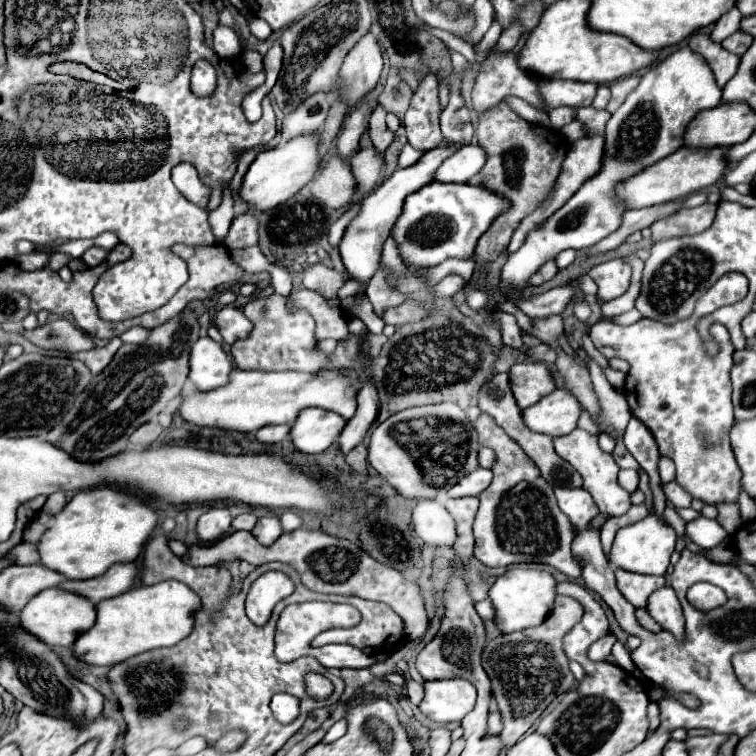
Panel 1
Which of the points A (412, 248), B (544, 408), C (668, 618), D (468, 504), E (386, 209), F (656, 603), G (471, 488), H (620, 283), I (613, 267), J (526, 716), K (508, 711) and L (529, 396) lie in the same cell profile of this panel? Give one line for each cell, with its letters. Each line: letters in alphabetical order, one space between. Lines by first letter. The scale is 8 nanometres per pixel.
A
B
C F
D
E
G
H I
J K
L

